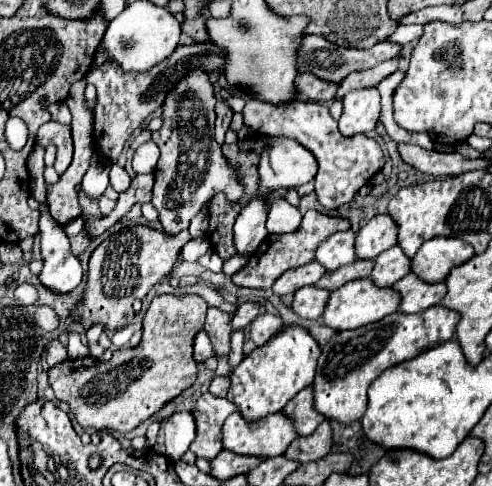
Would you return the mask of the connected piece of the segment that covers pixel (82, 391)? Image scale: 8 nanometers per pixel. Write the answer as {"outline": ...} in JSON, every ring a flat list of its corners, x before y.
{"outline":[[161,294,153,298,143,318,143,340,137,348,115,350,109,362,85,356,49,368,55,398,69,406,71,416,83,430,131,432,195,382,193,338,203,328,205,312,207,302,197,294]]}

